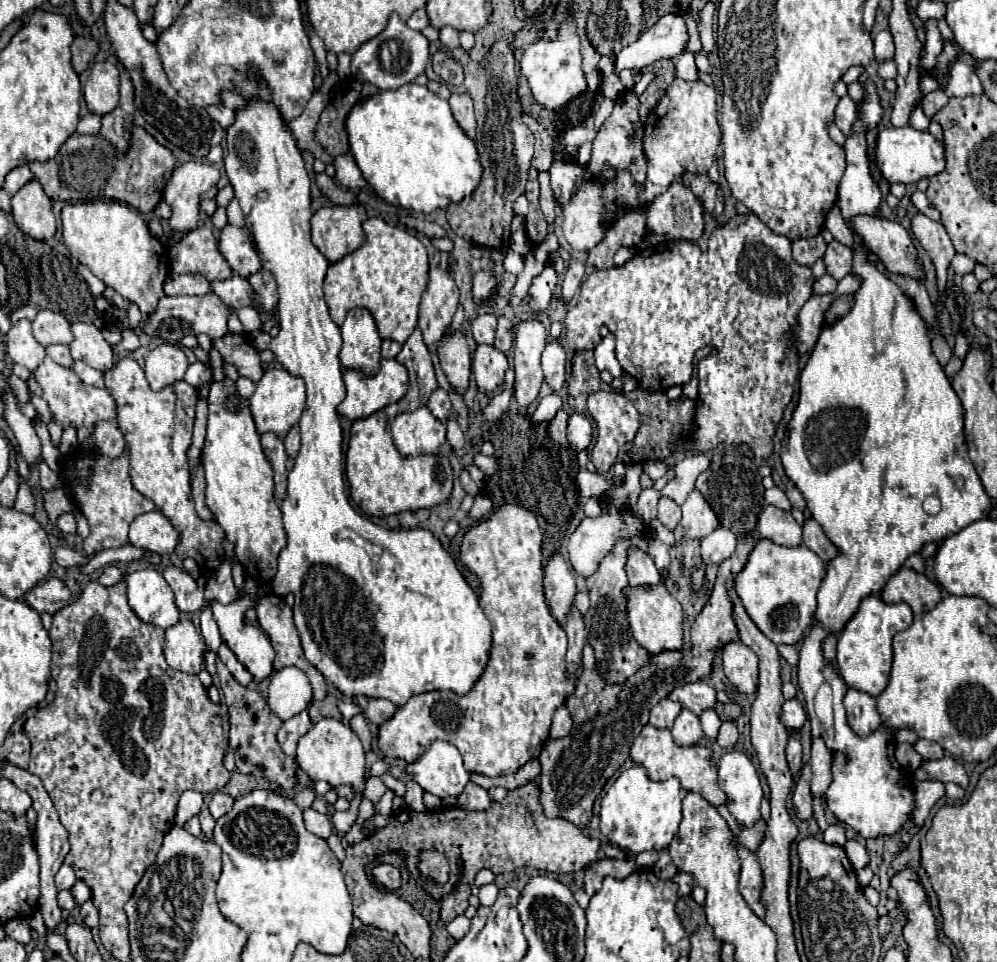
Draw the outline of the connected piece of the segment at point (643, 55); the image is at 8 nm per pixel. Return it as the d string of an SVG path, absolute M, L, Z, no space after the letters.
M667 14L655 26L647 28L641 38L623 48L615 58L615 70L645 68L661 58L673 58L685 50L687 28L681 16Z

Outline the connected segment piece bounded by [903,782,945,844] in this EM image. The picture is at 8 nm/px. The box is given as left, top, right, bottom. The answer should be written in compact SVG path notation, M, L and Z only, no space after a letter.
M919 782L915 786L915 802L917 802L917 808L913 812L913 826L909 832L903 834L903 844L907 844L911 840L911 836L923 826L925 818L929 816L933 804L943 796L943 784L941 782Z

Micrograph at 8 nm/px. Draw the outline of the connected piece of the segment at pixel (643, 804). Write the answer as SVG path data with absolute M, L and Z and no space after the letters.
M633 766L615 780L601 800L601 834L615 846L635 854L643 850L663 850L669 846L681 822L683 790L677 778L653 782L643 766Z

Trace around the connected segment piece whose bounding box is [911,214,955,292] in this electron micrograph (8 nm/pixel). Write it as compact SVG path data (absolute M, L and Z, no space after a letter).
M915 214L911 220L913 236L921 242L935 264L936 278L941 292L945 291L947 282L947 268L955 256L955 248L951 244L949 234L945 232L941 222L935 222L923 214Z

